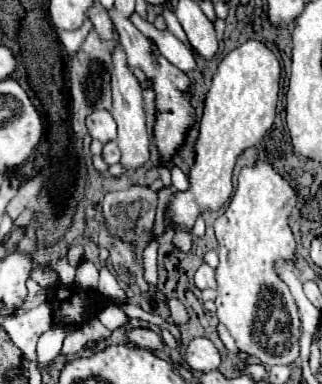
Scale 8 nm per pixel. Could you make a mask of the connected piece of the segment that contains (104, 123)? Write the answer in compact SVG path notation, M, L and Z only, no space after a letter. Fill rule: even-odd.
M95 110L93 114L87 116L85 124L87 124L89 136L103 144L117 138L117 124L115 124L111 112L107 112L107 110Z

